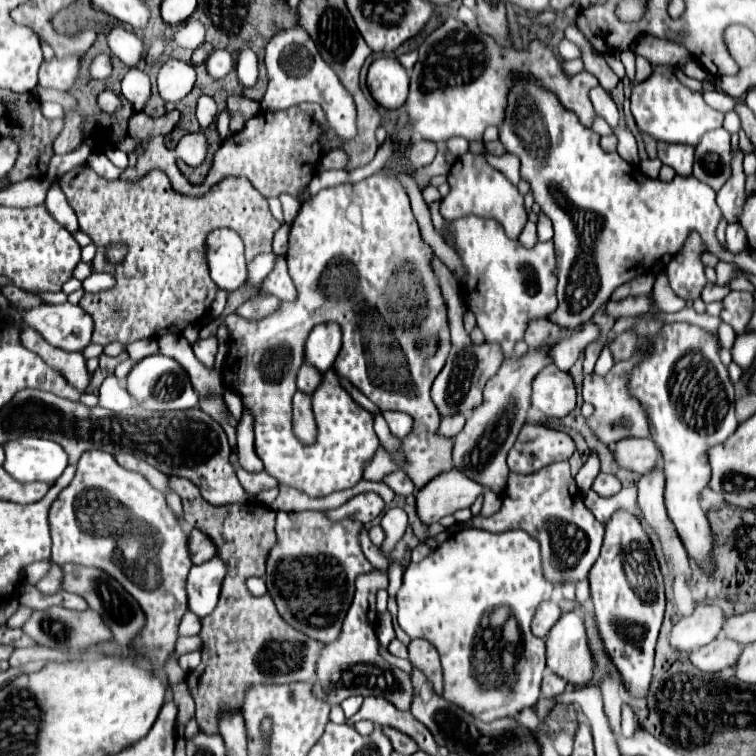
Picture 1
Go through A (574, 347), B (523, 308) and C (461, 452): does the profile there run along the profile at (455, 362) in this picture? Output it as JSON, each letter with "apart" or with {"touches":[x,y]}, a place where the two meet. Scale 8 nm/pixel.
{"A":"apart","B":{"touches":[499,347]},"C":{"touches":[485,386]}}

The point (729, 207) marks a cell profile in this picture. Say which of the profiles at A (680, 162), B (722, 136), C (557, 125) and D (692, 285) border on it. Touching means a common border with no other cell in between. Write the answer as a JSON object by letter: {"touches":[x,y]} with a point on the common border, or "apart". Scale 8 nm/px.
{"A":"apart","B":{"touches":[731,172]},"C":{"touches":[717,204]},"D":"apart"}

